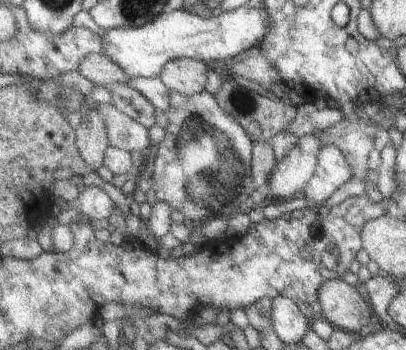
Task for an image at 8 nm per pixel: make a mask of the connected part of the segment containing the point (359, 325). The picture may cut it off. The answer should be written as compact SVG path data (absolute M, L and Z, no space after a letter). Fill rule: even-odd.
M340 278L319 283L316 301L321 307L322 319L333 328L359 333L379 325L368 302L361 298L354 286Z

